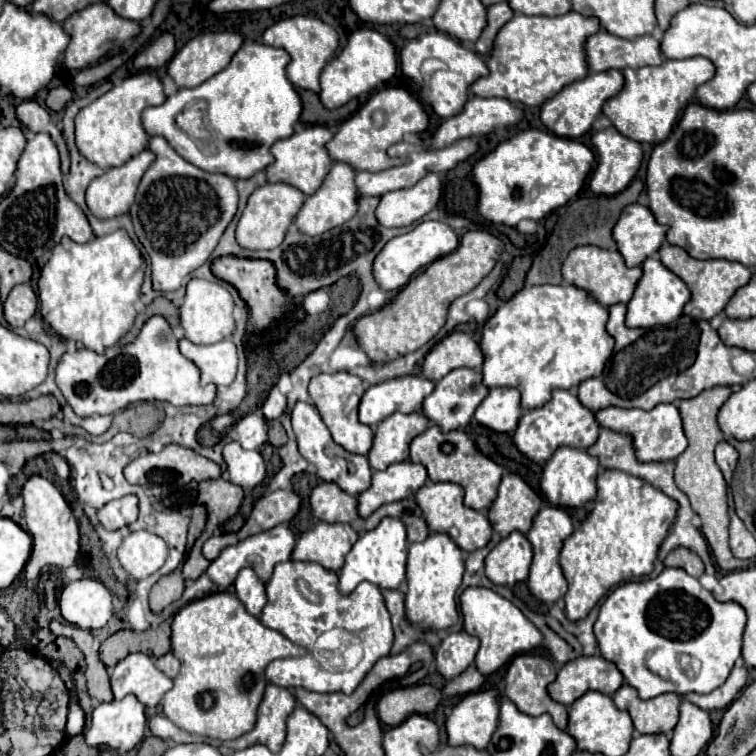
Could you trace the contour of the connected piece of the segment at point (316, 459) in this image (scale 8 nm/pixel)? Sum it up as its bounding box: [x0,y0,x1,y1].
[292,401,372,497]

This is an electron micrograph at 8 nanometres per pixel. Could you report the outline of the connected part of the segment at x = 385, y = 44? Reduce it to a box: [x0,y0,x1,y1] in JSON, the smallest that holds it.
[320,29,396,109]

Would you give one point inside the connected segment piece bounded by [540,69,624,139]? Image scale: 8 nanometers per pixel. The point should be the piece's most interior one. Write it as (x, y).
(570, 113)

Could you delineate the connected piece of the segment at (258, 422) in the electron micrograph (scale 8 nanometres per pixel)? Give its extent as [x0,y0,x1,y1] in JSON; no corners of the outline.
[236,411,268,449]

